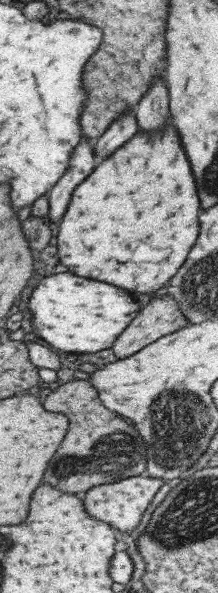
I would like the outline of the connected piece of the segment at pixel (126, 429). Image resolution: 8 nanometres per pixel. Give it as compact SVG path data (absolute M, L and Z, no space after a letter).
M74 379L56 389L43 392L43 408L47 412L64 414L68 420L67 434L55 456L47 464L43 482L63 492L85 492L88 488L119 479L137 476L146 468L146 448L143 439L127 421L105 408L95 387L86 379Z

